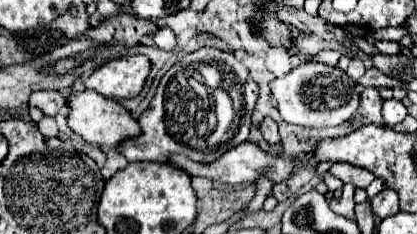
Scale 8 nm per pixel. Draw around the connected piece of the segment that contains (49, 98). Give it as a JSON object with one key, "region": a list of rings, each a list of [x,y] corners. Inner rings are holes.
{"region":[[[34,91],[28,101],[30,107],[38,107],[44,111],[44,115],[56,115],[66,107],[64,95],[58,91]]]}

